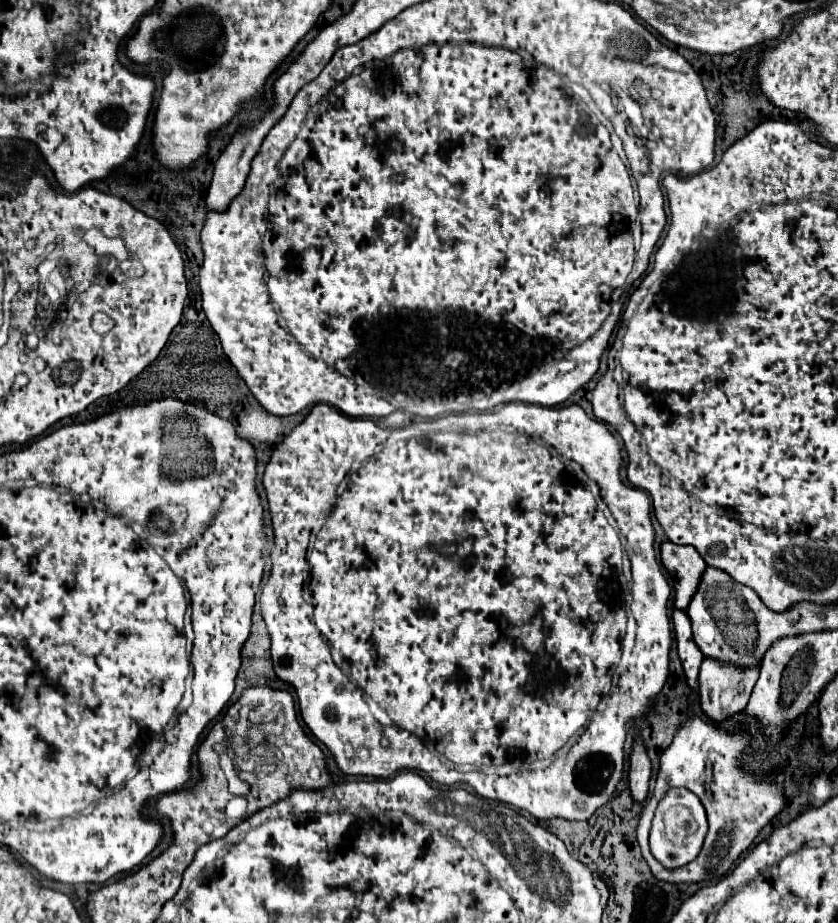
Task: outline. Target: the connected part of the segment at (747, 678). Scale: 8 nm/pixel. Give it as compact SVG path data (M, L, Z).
M704 659L700 667L700 707L716 723L742 713L758 681L758 669L740 671Z

